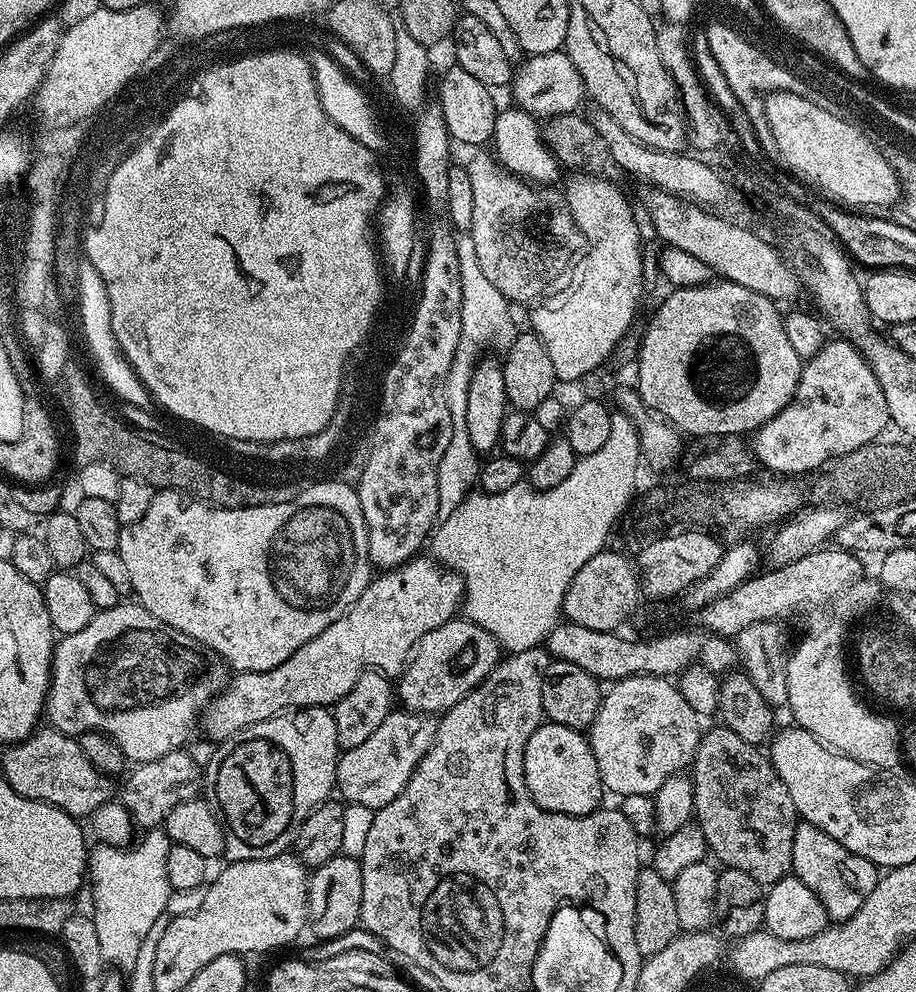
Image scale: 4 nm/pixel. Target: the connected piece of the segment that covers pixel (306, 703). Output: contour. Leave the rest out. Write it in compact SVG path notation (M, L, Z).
M417 554L396 568L381 571L368 583L366 590L362 590L358 602L354 602L354 606L350 606L346 614L342 614L342 618L330 622L330 626L326 626L322 634L310 638L306 646L294 650L294 654L290 654L290 658L286 658L282 666L274 666L274 670L265 672L241 672L233 675L220 695L209 700L203 709L202 728L204 724L204 732L210 739L223 742L246 726L262 724L270 717L289 710L320 710L323 704L335 706L343 696L350 694L350 686L358 682L365 670L379 670L389 678L399 677L416 651L417 642L430 630L453 619L461 611L463 603L464 579L427 555Z

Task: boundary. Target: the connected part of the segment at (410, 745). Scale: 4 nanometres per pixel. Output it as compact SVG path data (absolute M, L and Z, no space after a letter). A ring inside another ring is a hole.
M393 710L386 722L382 722L366 742L362 742L362 746L341 751L336 761L335 791L341 792L339 795L347 803L373 810L386 806L386 802L394 802L432 745L437 723L437 717L432 714Z

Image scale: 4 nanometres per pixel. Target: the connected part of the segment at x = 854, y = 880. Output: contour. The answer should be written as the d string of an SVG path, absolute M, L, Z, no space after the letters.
M803 822L797 823L794 834L792 872L818 894L822 906L828 912L828 919L832 922L849 920L860 909L862 902L866 902L878 879L875 864L846 850L842 842L830 838L830 834L826 834L818 826Z

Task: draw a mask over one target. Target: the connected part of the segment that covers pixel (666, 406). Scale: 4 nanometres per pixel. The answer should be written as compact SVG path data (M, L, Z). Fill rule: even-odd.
M721 279L702 286L672 288L669 293L657 306L640 344L636 388L641 402L649 413L667 420L681 433L689 432L692 438L755 433L791 402L800 381L802 361L786 339L777 301Z

